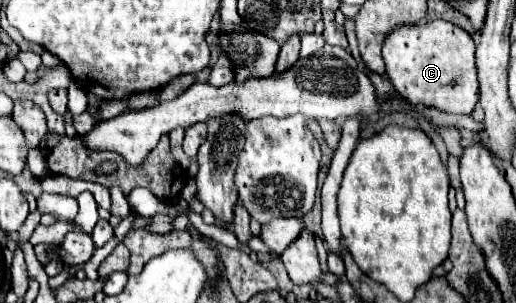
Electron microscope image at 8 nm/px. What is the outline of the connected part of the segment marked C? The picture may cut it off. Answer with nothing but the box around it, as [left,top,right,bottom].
[382,21,478,115]

